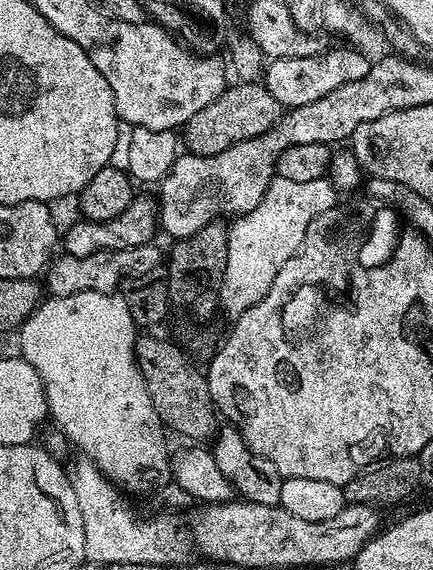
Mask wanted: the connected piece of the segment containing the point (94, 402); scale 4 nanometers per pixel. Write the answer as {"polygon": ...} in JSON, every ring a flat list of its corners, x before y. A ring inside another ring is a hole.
{"polygon":[[79,292,69,296,52,296,45,299,24,319,18,329,18,335,20,335,19,355,23,356,26,362,30,362,30,366,34,366,38,378,42,378,51,423,54,422,61,428,57,429,69,445,77,444,80,447,79,451,83,455,89,456,98,466,98,470,102,470,104,476,108,477,117,488,133,497,148,496,151,492,156,492,159,488,173,483,170,451,168,452,167,446,164,445,163,432,166,432,166,426,161,422,160,415,154,410,154,402,150,402,150,390,146,390,146,382,136,365,138,326,134,322,134,318,130,318,130,306,126,306,123,295,116,292]]}

